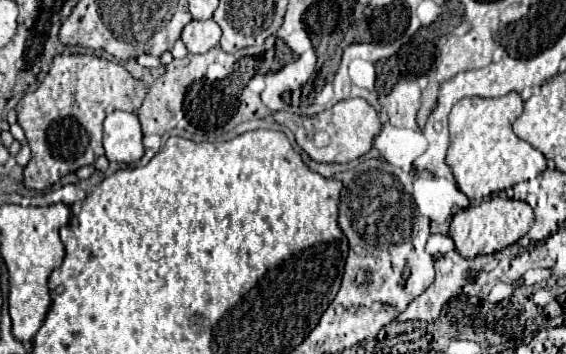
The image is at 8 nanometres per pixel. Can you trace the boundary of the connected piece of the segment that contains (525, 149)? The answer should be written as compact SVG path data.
M516 91L498 99L466 97L452 107L446 163L450 165L460 191L464 191L468 199L480 201L482 197L514 187L520 181L534 179L548 167L546 157L530 143L518 139L512 131L512 123L522 115L522 111L524 101Z

